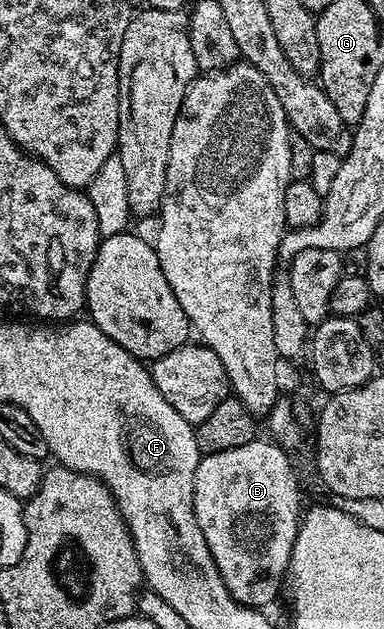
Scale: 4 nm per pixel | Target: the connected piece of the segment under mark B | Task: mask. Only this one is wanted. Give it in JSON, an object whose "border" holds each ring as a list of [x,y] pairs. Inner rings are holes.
{"border":[[[255,437],[248,441],[248,445],[240,445],[240,449],[202,455],[194,482],[196,521],[200,521],[200,529],[204,529],[204,541],[208,541],[208,549],[212,549],[216,569],[220,569],[220,577],[224,577],[224,585],[228,585],[234,600],[255,609],[266,609],[277,597],[278,590],[281,587],[283,590],[303,510],[298,481],[286,456],[289,455],[287,448],[269,438],[262,438]]]}

